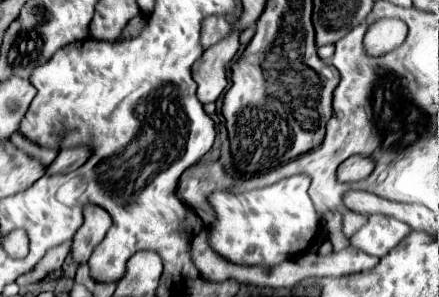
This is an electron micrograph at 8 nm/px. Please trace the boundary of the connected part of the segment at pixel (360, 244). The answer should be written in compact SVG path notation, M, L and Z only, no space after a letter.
M370 215L368 223L352 235L352 246L354 249L362 249L368 255L384 257L388 251L392 251L412 229L386 215Z

